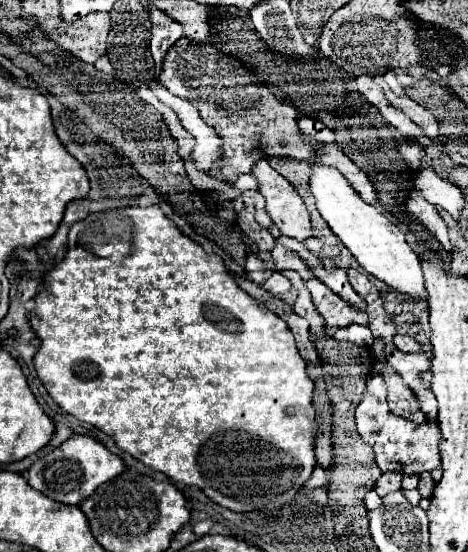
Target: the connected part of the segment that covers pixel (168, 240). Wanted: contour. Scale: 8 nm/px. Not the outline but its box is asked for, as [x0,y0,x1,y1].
[30,206,318,512]

